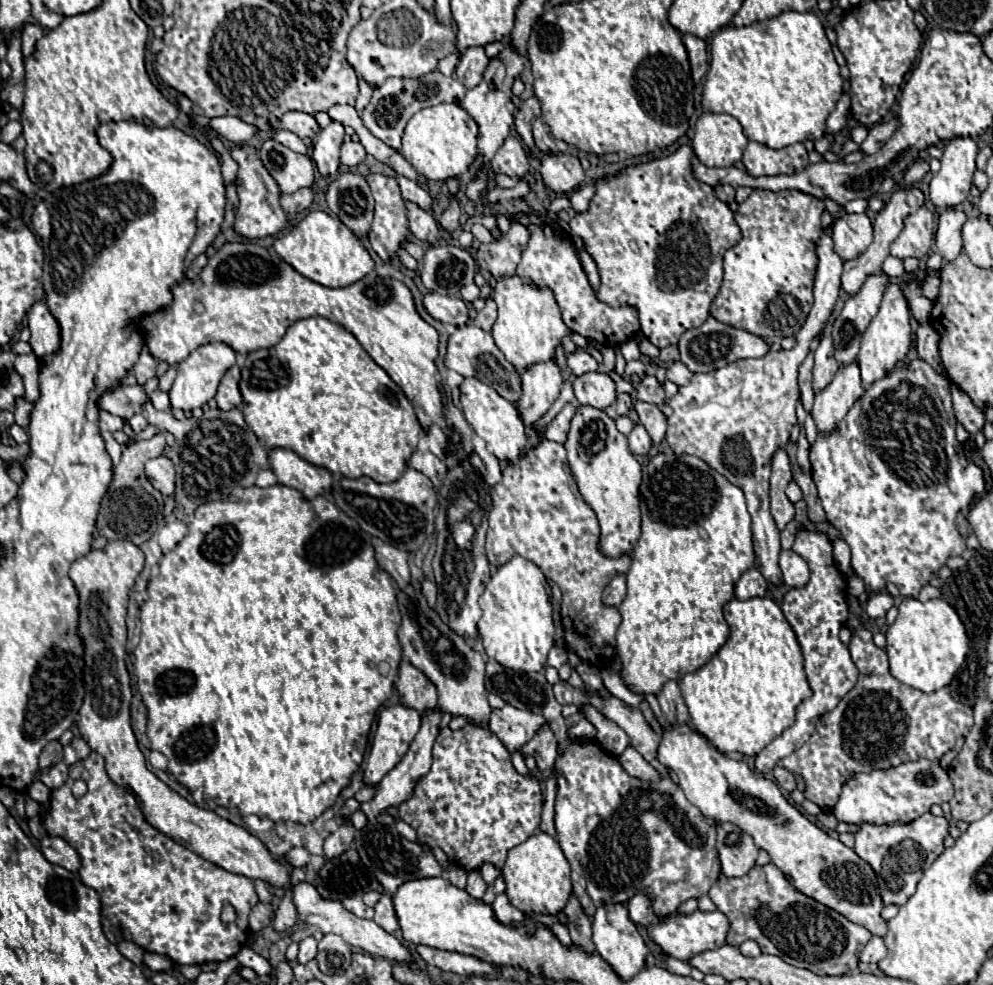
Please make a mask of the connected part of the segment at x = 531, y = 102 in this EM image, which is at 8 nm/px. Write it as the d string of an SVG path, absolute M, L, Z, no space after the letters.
M535 96L527 98L527 100L519 106L519 110L517 110L517 114L515 114L515 128L517 128L519 136L521 136L521 140L523 140L533 152L537 152L537 148L535 148L535 142L533 142L533 136L531 136L531 122L533 122L539 114L541 114L541 108L539 108L539 100L537 100Z

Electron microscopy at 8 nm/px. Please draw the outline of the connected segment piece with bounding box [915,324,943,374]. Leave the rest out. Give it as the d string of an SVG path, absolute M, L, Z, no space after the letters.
M931 324L919 326L916 332L916 339L915 348L919 358L929 362L937 372L943 374L943 366L941 366L941 360L939 360L939 348L937 348L939 336L937 336L933 326Z

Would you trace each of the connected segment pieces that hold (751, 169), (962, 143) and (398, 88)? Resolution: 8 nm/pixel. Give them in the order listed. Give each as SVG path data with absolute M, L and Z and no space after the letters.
M749 142L743 152L743 164L751 176L775 176L799 172L807 166L807 150L803 144L773 150L759 142Z
M955 138L947 142L941 170L929 182L929 198L937 208L953 208L961 204L973 186L977 144L971 138Z
M437 70L429 72L427 76L419 76L419 80L385 80L379 88L373 90L371 102L361 112L361 120L373 136L383 140L391 148L399 150L405 124L409 122L409 118L415 112L419 112L421 108L427 108L427 106L441 104L441 102L459 104L463 100L463 96L465 96L465 86L457 78L445 76Z

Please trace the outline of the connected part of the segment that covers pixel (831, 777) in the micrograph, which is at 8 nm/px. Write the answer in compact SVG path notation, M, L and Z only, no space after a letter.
M869 630L853 632L847 648L859 670L857 684L821 718L811 740L779 762L779 766L803 776L805 798L823 810L831 810L837 804L841 786L851 776L887 770L905 760L939 760L955 746L959 736L967 736L973 724L971 708L953 700L949 688L925 694L897 682L889 674L887 652L873 644L873 634Z

